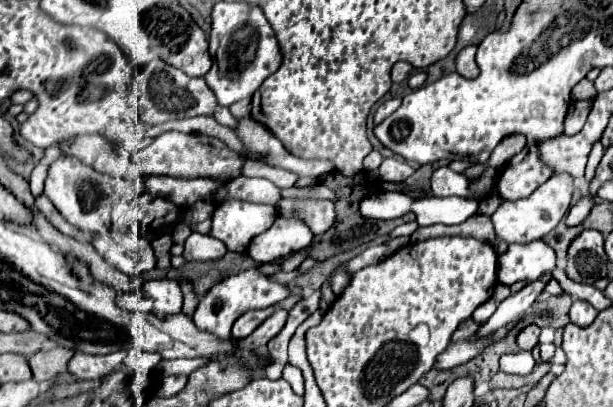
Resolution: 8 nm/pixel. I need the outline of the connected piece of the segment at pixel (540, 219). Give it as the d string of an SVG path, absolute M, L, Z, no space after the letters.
M557 174L557 176L551 176L545 184L541 184L527 198L513 200L513 202L503 200L491 216L497 238L507 244L529 244L533 240L541 240L543 236L547 236L561 222L565 212L569 210L571 184L573 184L573 178L569 174Z

